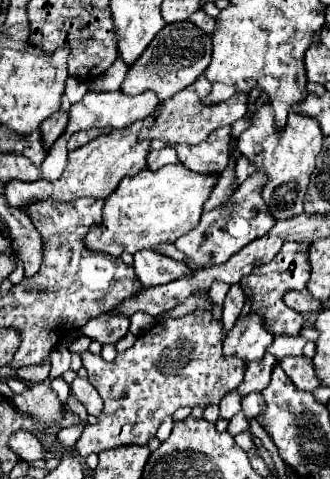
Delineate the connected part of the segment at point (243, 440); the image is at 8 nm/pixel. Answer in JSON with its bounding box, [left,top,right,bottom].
[234,429,258,453]

